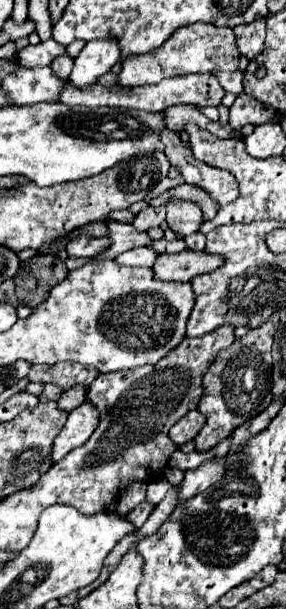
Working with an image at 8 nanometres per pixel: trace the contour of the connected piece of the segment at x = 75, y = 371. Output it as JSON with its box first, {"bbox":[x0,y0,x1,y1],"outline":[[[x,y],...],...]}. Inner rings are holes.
{"bbox":[26,362,100,391],"outline":[[[61,362],[54,365],[54,367],[32,365],[26,379],[36,381],[36,383],[48,383],[50,381],[50,383],[54,383],[54,385],[58,385],[66,391],[77,384],[88,387],[98,375],[100,375],[100,371],[94,367]]]}

